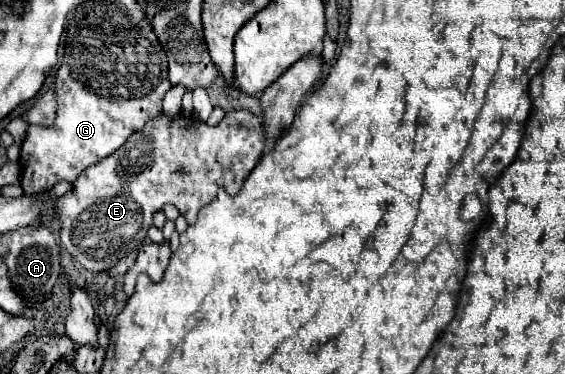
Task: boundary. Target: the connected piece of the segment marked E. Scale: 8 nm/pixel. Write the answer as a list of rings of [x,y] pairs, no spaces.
[[[230,111],[216,127],[208,127],[194,117],[166,117],[160,115],[146,123],[146,127],[134,133],[122,149],[102,159],[90,169],[82,171],[74,181],[72,191],[54,201],[54,217],[60,221],[60,243],[62,247],[88,271],[100,273],[118,263],[124,255],[140,247],[152,225],[152,215],[164,205],[174,205],[186,221],[192,225],[198,211],[216,199],[218,189],[224,187],[228,193],[236,193],[250,171],[258,165],[264,153],[264,129],[262,119],[248,111]]]

